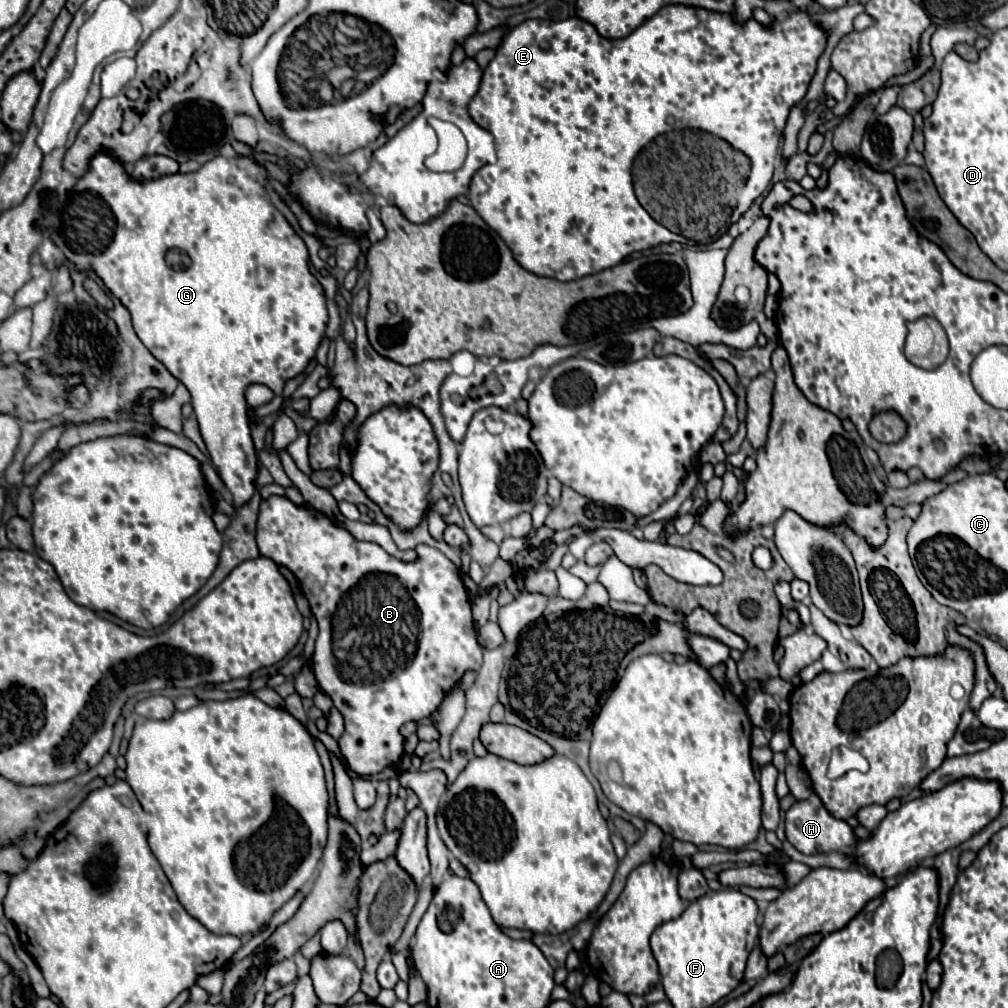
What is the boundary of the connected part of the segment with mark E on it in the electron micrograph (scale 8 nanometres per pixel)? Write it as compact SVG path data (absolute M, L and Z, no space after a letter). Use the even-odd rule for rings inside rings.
M672 4L672 6L660 8L652 18L648 18L642 26L638 26L630 36L620 38L620 40L602 38L592 24L588 24L580 18L568 18L568 20L560 20L560 22L526 20L520 26L512 28L506 34L506 38L502 40L502 44L496 48L494 60L484 70L480 90L468 104L468 112L470 112L472 120L494 136L496 156L498 156L496 164L486 164L474 174L474 178L470 182L470 190L468 190L470 206L480 214L480 218L484 218L484 222L492 230L496 230L500 234L500 238L512 250L516 262L522 268L526 268L528 272L534 272L538 276L556 278L556 280L578 280L588 274L596 274L600 270L620 264L632 252L648 250L648 248L654 248L654 246L666 244L666 242L676 242L676 234L666 230L658 222L652 222L650 214L636 202L636 196L632 194L630 168L632 168L636 154L658 134L664 134L670 130L680 130L680 128L694 128L694 130L706 130L716 138L724 138L734 150L742 152L752 164L748 180L746 180L746 192L742 192L738 196L738 206L732 212L732 222L734 222L740 214L744 214L748 210L748 206L770 184L772 174L774 174L774 162L776 162L776 146L778 146L778 138L786 126L788 112L794 104L798 104L804 98L806 88L816 72L816 62L824 50L824 44L826 44L824 30L818 28L810 20L810 14L804 10L796 10L796 12L788 14L784 20L774 20L772 28L764 28L756 20L740 26L734 18L728 18L728 14L708 14L708 10L692 10L690 6Z

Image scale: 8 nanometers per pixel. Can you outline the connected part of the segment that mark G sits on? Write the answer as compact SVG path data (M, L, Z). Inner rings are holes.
M98 150L94 154L94 158L90 160L88 172L76 180L74 188L79 193L84 192L84 190L92 190L92 192L100 194L108 202L108 206L112 206L112 214L116 214L116 238L112 238L112 246L108 246L108 250L100 252L98 256L94 256L94 254L66 254L66 250L62 250L64 256L74 264L76 270L80 270L80 272L94 270L102 278L104 286L132 314L132 324L134 324L134 330L136 330L138 338L142 340L142 344L152 352L152 356L156 360L160 360L170 370L172 376L176 376L190 390L192 406L194 406L194 412L196 412L196 418L198 418L200 432L202 432L202 438L206 442L208 454L212 458L212 464L216 466L220 478L224 480L228 492L234 498L234 504L238 504L238 506L246 504L252 498L254 488L256 488L256 466L258 466L256 450L254 450L252 436L250 436L250 424L248 424L248 416L246 416L244 390L246 390L248 384L258 382L258 384L268 386L274 394L280 396L282 390L284 390L284 384L286 384L286 370L288 372L292 370L292 378L294 378L308 366L310 358L314 358L314 354L316 354L316 348L318 348L318 344L320 344L320 340L324 336L326 322L328 322L324 290L318 284L318 280L310 274L310 268L308 268L308 248L306 248L304 240L296 234L296 230L288 224L288 220L268 202L266 190L264 190L264 184L260 182L260 178L266 180L268 172L266 172L264 164L256 162L252 156L238 156L238 158L216 156L214 160L206 162L196 172L188 172L188 174L178 172L178 174L166 174L166 176L152 178L152 180L136 180L136 178L130 178L130 174L126 172L124 162L114 158L108 150ZM170 248L184 250L190 256L192 264L186 270L174 270L174 274L172 274L172 268L168 268L168 264L166 264L166 252Z

